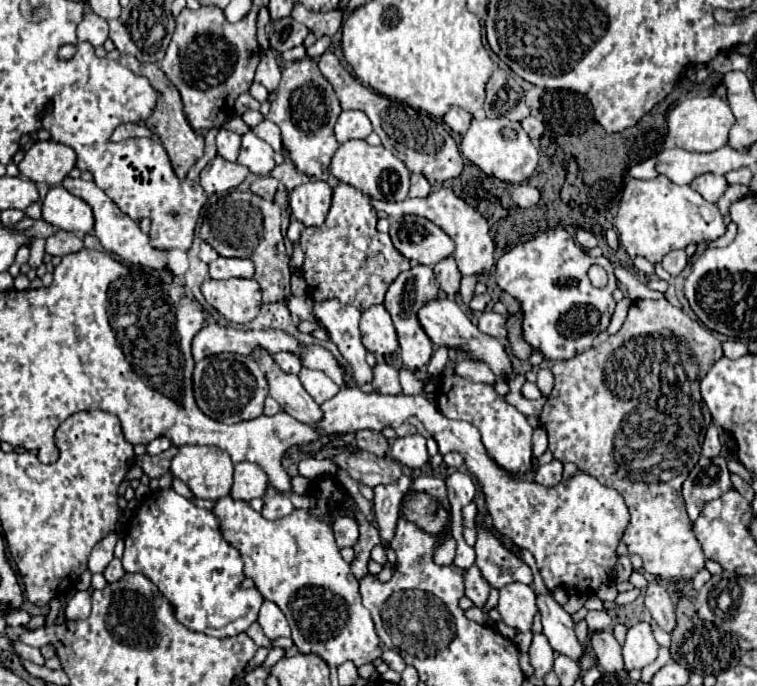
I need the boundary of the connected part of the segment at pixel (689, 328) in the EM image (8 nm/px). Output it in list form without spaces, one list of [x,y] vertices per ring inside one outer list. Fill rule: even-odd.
[[[665,298],[635,300],[617,334],[571,360],[553,364],[555,388],[539,416],[549,434],[549,450],[559,462],[577,464],[579,470],[595,476],[603,486],[615,488],[625,498],[631,522],[623,534],[623,542],[631,554],[643,558],[647,572],[673,584],[689,584],[705,568],[703,550],[689,528],[681,484],[697,464],[705,432],[711,424],[711,412],[699,394],[699,382],[721,356],[719,338],[701,322],[691,320],[681,308],[671,306]],[[651,336],[653,342],[647,348],[645,340]]]

